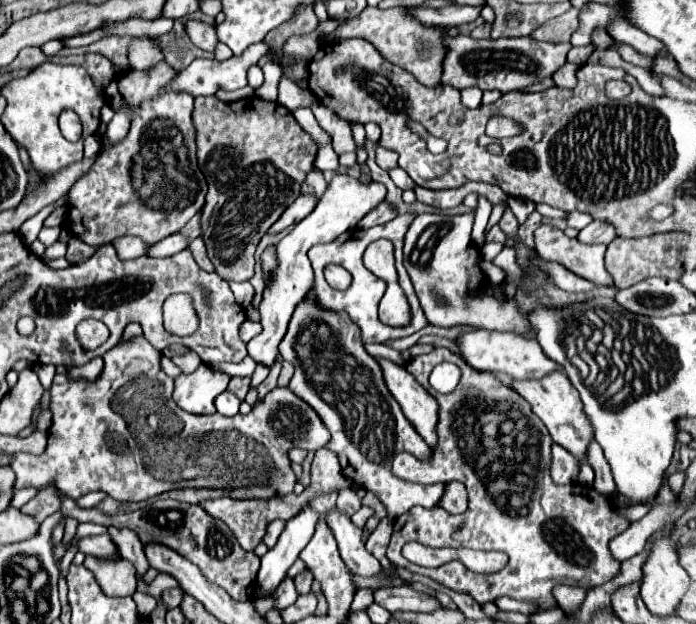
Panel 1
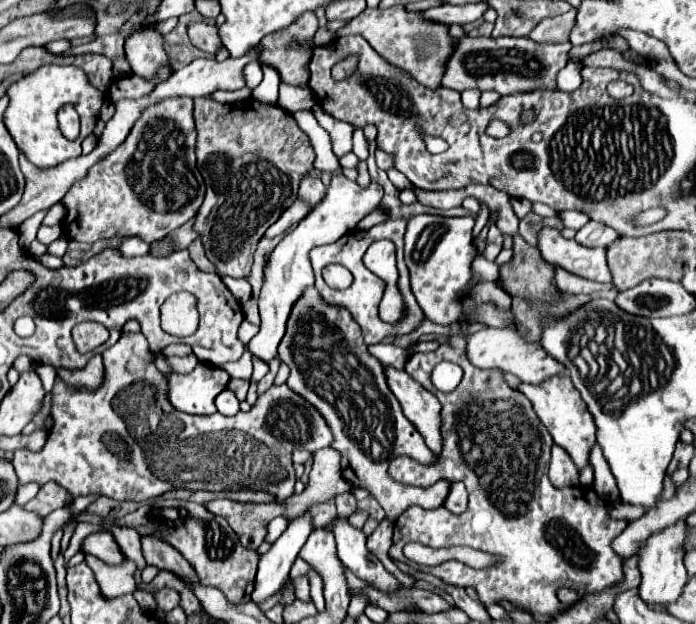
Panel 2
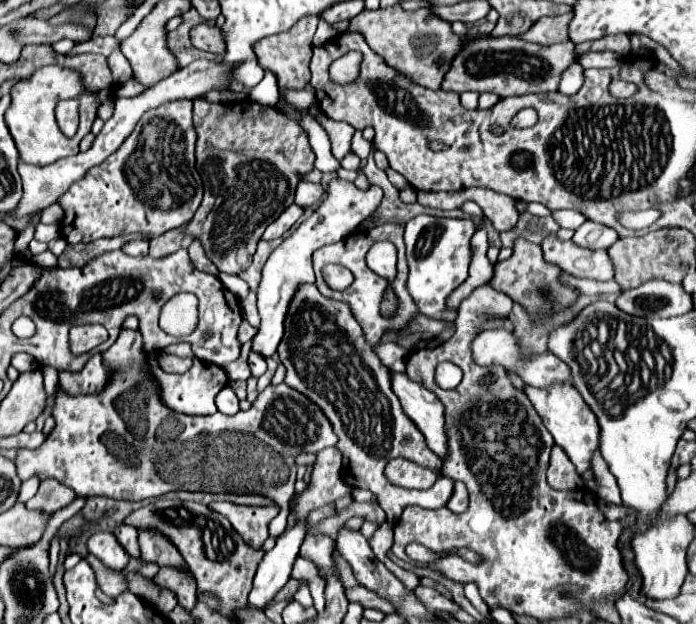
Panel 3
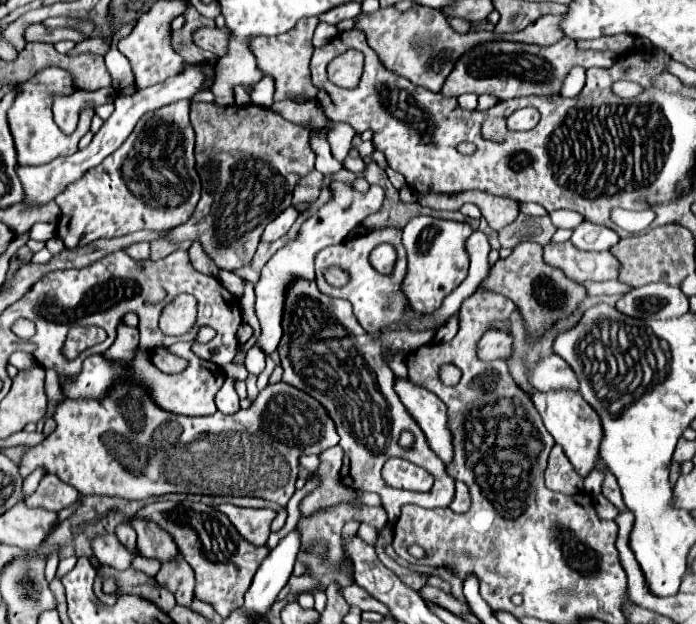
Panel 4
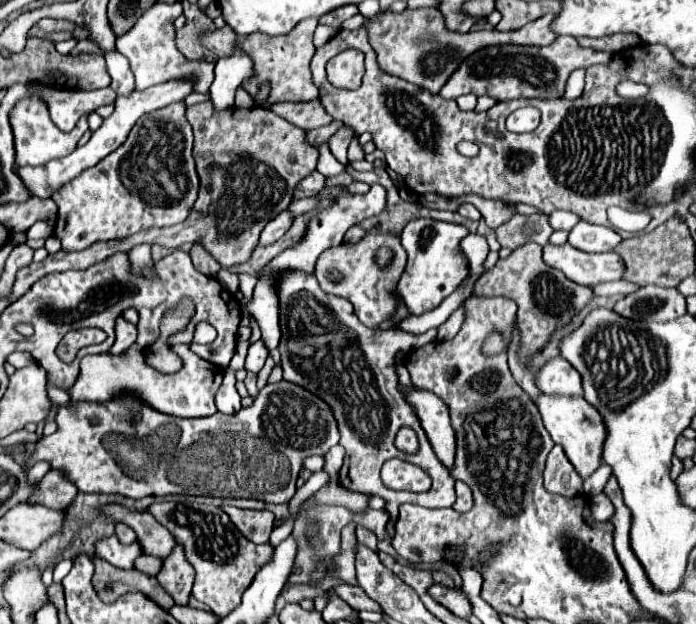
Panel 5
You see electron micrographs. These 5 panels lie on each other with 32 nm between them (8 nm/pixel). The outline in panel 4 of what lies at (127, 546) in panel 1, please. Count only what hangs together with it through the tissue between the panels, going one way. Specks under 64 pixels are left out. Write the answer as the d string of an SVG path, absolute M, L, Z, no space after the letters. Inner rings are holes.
M122 522L122 524L116 526L116 536L118 536L118 540L120 540L124 546L128 546L128 548L134 548L134 546L136 546L136 532L134 532L134 528L128 526L126 522Z

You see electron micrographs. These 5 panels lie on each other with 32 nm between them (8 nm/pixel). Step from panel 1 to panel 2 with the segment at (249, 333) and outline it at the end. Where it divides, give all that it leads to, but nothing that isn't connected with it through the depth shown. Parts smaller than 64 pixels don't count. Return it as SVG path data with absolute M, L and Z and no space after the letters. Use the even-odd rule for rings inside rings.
M244 320L238 330L238 338L248 344L252 340L252 336L255 336L259 332L259 326L253 325L247 320Z

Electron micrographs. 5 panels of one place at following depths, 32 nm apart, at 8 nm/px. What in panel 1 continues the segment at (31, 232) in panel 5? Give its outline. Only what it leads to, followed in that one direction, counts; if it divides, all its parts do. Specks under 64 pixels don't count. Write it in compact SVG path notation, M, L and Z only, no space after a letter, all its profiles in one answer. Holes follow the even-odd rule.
M42 228L40 230L40 234L38 234L38 240L44 244L44 246L50 246L50 244L54 244L56 240L58 240L58 236L60 236L60 228Z

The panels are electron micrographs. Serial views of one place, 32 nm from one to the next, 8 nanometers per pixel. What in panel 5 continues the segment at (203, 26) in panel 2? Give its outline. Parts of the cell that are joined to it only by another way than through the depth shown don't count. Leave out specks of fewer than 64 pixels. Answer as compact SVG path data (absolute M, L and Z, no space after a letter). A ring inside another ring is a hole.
M302 20L300 24L296 24L296 28L292 28L292 32L282 34L282 36L268 36L268 34L260 34L260 32L254 32L250 36L240 36L240 34L232 32L230 26L224 26L220 30L204 34L202 42L206 42L206 46L220 58L232 56L238 48L242 52L246 52L252 58L254 74L242 82L242 88L254 98L258 94L260 86L268 84L270 94L268 94L266 102L262 102L258 106L270 110L278 102L310 102L312 98L318 98L318 88L312 82L312 72L310 72L310 60L316 52L314 44L312 44L312 34L314 34L316 26L318 26L318 20Z

